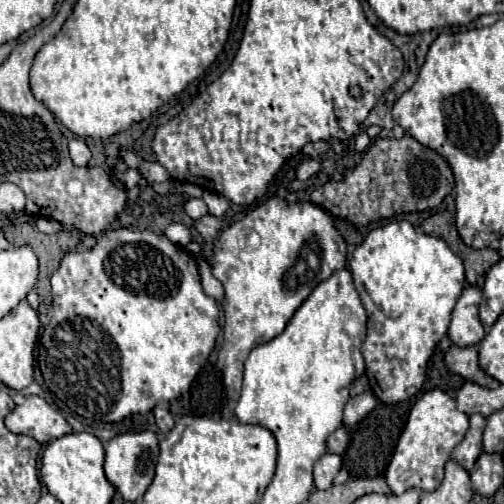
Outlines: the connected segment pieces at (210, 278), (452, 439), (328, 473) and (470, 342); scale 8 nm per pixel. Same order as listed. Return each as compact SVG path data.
M197 258L199 264L199 274L201 274L201 282L203 282L203 292L211 298L215 298L217 302L223 302L223 284L219 284L219 280L215 280L215 276L211 274L209 264L203 258Z
M443 390L425 392L409 412L407 426L399 436L395 454L387 466L387 484L393 494L403 494L409 488L433 492L443 482L443 466L451 458L453 448L469 430L469 416L457 410L457 402Z
M323 454L315 468L313 468L313 480L315 480L315 488L317 490L327 490L333 484L333 478L337 476L341 468L341 456L331 456L331 454Z
M467 286L455 304L449 326L449 338L457 346L475 346L485 336L485 328L479 320L481 296L483 292L479 286Z

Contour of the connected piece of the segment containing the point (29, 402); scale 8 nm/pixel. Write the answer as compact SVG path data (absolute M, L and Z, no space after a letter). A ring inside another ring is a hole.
M27 396L25 402L5 418L5 426L15 434L33 436L39 444L47 444L71 432L63 414L51 408L41 396Z

